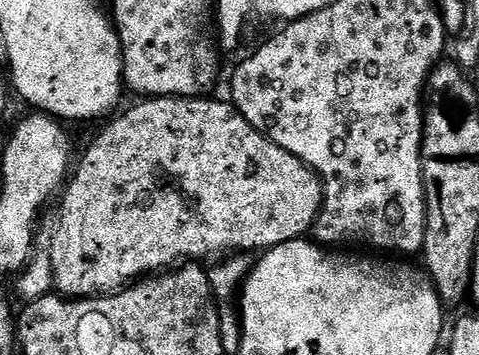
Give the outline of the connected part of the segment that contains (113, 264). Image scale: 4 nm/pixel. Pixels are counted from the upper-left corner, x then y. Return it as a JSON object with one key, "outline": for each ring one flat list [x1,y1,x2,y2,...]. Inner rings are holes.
{"outline":[[203,95,200,97,153,97,141,100,131,109,123,108,113,120,106,123,111,125,104,126,99,131,98,138,87,147,86,154,79,161,77,158,76,168,60,197,62,214,59,215,58,226,50,237,50,250,48,250,54,276,54,289,61,296,81,299,109,295,127,288,131,283,147,275,157,275,169,270,181,261,202,263,205,262,205,257,222,259,227,255,245,254,247,252,245,249,258,249,257,251,274,249,280,243,305,238,313,230,318,213,322,209,321,177,310,166,296,159,296,155,284,151,284,147,272,143,269,137,256,131,256,127,252,127,252,123,248,123,248,119,244,119,229,100,209,101,210,99,209,96]]}

